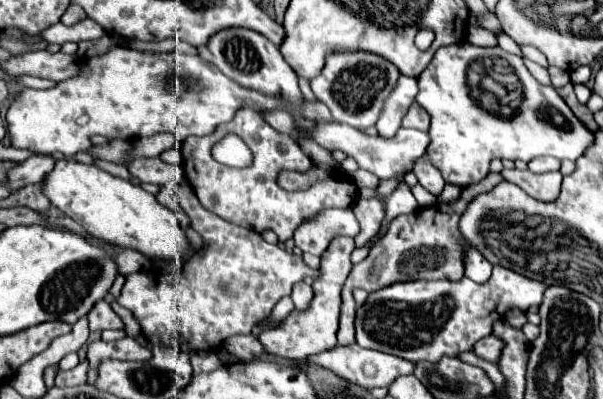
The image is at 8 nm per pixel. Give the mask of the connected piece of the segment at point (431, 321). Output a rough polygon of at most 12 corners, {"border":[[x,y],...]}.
{"border":[[397,282],[357,308],[357,344],[413,363],[471,352],[545,284]]}

